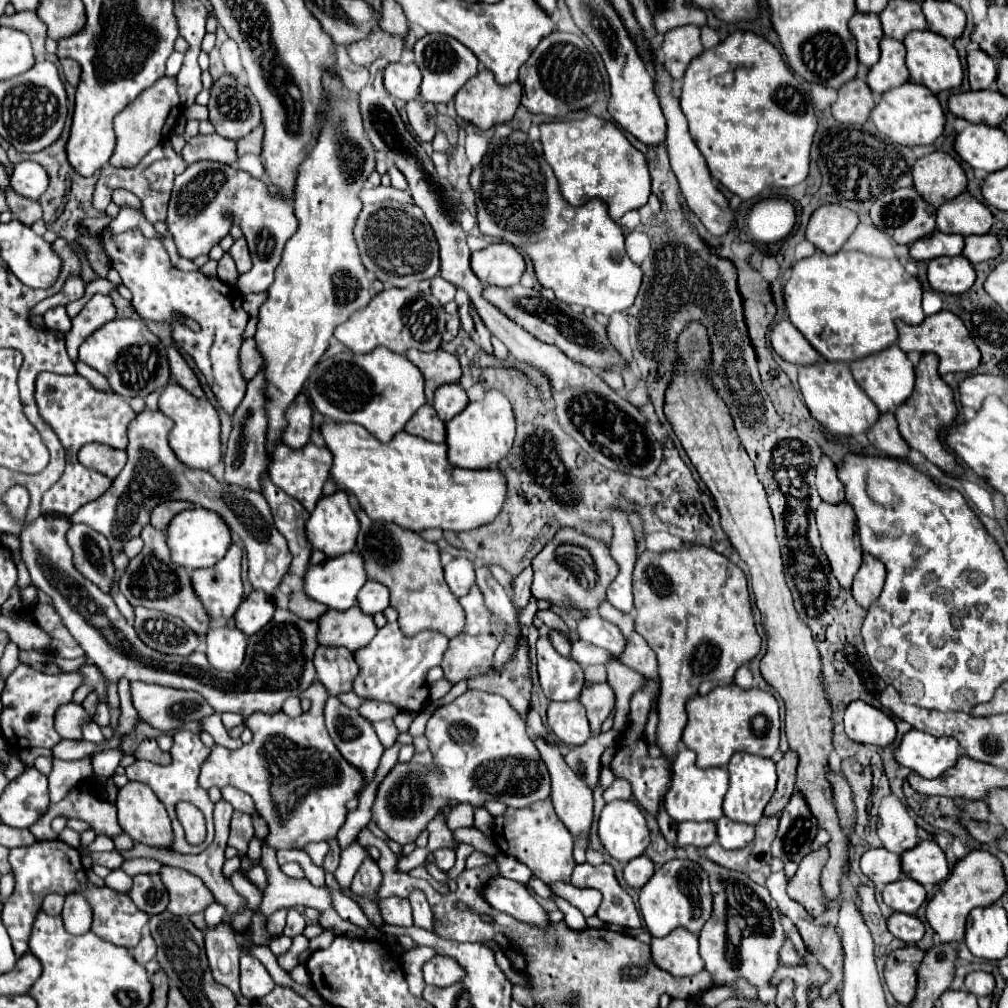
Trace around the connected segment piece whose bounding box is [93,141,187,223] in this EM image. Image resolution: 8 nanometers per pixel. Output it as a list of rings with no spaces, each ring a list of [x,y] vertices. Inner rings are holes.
[[[163,141],[159,143],[157,147],[153,147],[143,159],[139,165],[135,167],[129,167],[129,169],[123,169],[123,167],[113,167],[113,165],[105,165],[101,169],[101,177],[97,181],[97,187],[95,187],[95,195],[93,195],[93,207],[99,211],[99,213],[105,213],[107,205],[111,203],[111,195],[115,189],[127,189],[131,193],[135,193],[141,203],[143,203],[143,213],[147,217],[149,223],[157,223],[157,221],[165,221],[167,217],[167,203],[169,203],[169,195],[171,195],[171,189],[173,189],[173,179],[183,173],[187,167],[187,163],[183,161],[181,155],[177,155],[171,147],[169,141]]]

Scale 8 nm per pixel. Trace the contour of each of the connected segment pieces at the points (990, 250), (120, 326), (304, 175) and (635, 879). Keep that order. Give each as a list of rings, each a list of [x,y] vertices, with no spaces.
[[[987,233],[987,235],[969,235],[965,237],[965,249],[963,255],[973,263],[981,263],[987,259],[993,259],[1001,253],[1001,245],[997,241],[995,235]]]
[[[113,319],[105,323],[81,343],[79,359],[105,375],[111,389],[125,399],[147,397],[153,391],[161,391],[171,379],[165,347],[161,347],[161,339],[149,331],[143,319]]]
[[[325,75],[325,91],[329,97],[329,109],[325,115],[325,127],[319,135],[319,141],[305,163],[299,167],[299,177],[295,185],[295,217],[299,221],[297,233],[287,241],[283,251],[283,261],[275,271],[275,281],[267,289],[267,299],[259,307],[259,321],[255,343],[257,351],[263,357],[263,373],[265,373],[265,413],[267,413],[267,461],[271,461],[273,447],[281,443],[281,431],[287,427],[285,411],[293,403],[293,399],[301,393],[311,369],[317,365],[321,355],[329,347],[329,339],[339,323],[345,323],[353,311],[363,309],[371,299],[371,283],[367,279],[367,271],[359,259],[359,251],[353,239],[353,225],[361,211],[359,191],[367,181],[367,175],[375,169],[375,149],[367,139],[359,107],[349,99],[349,91],[343,85],[341,77]]]
[[[639,855],[625,865],[625,881],[631,887],[641,889],[655,873],[655,863],[647,855]]]

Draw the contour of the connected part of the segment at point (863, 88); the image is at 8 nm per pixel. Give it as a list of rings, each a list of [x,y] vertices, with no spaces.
[[[851,79],[839,89],[837,101],[831,105],[831,113],[839,123],[845,125],[859,125],[869,119],[871,109],[875,107],[873,93],[861,79]]]

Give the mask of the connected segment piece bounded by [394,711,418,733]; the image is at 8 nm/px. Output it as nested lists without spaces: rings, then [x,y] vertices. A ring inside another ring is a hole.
[[[401,711],[398,715],[394,717],[394,724],[400,733],[407,732],[410,727],[411,722],[417,716],[417,713],[403,713]]]

